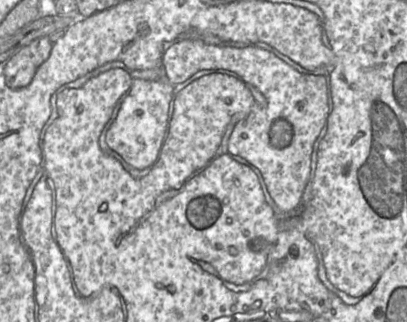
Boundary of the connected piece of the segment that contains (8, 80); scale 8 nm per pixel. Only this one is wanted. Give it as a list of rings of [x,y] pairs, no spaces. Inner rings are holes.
[[[41,37],[21,48],[3,64],[5,83],[11,89],[28,86],[38,69],[47,61],[53,43],[49,37]]]

